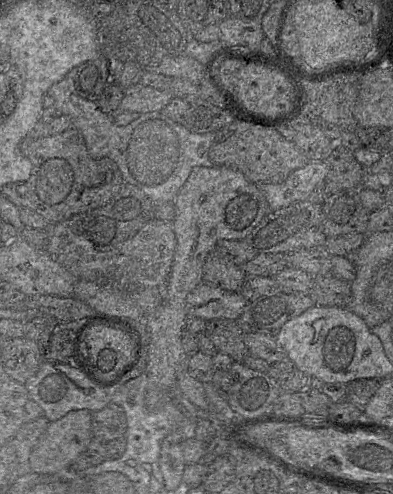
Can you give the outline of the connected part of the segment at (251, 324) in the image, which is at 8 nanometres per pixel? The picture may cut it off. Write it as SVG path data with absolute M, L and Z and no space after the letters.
M275 286L270 291L248 303L236 320L244 334L261 333L276 336L282 326L315 305L308 292L299 292L283 286Z

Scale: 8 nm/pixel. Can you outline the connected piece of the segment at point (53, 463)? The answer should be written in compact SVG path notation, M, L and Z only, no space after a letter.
M73 410L62 418L48 423L45 432L33 447L29 457L31 471L39 474L54 474L69 468L87 448L92 439L91 412Z

